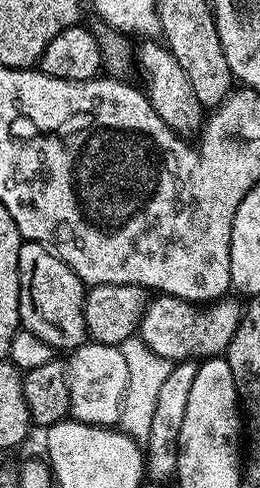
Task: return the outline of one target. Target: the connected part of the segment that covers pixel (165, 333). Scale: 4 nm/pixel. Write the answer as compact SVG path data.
M232 298L225 299L218 307L219 317L209 320L200 318L186 302L166 302L162 308L152 308L143 313L139 321L138 332L150 350L162 359L172 362L172 348L184 348L184 352L192 353L194 358L216 358L227 349L236 326L242 319L242 311Z

